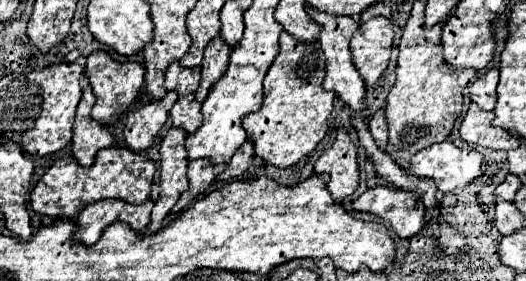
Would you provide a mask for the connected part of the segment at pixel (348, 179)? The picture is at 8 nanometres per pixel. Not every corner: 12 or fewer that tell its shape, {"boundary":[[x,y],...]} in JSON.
{"boundary":[[345,128],[315,162],[333,200],[359,184],[357,148]]}

